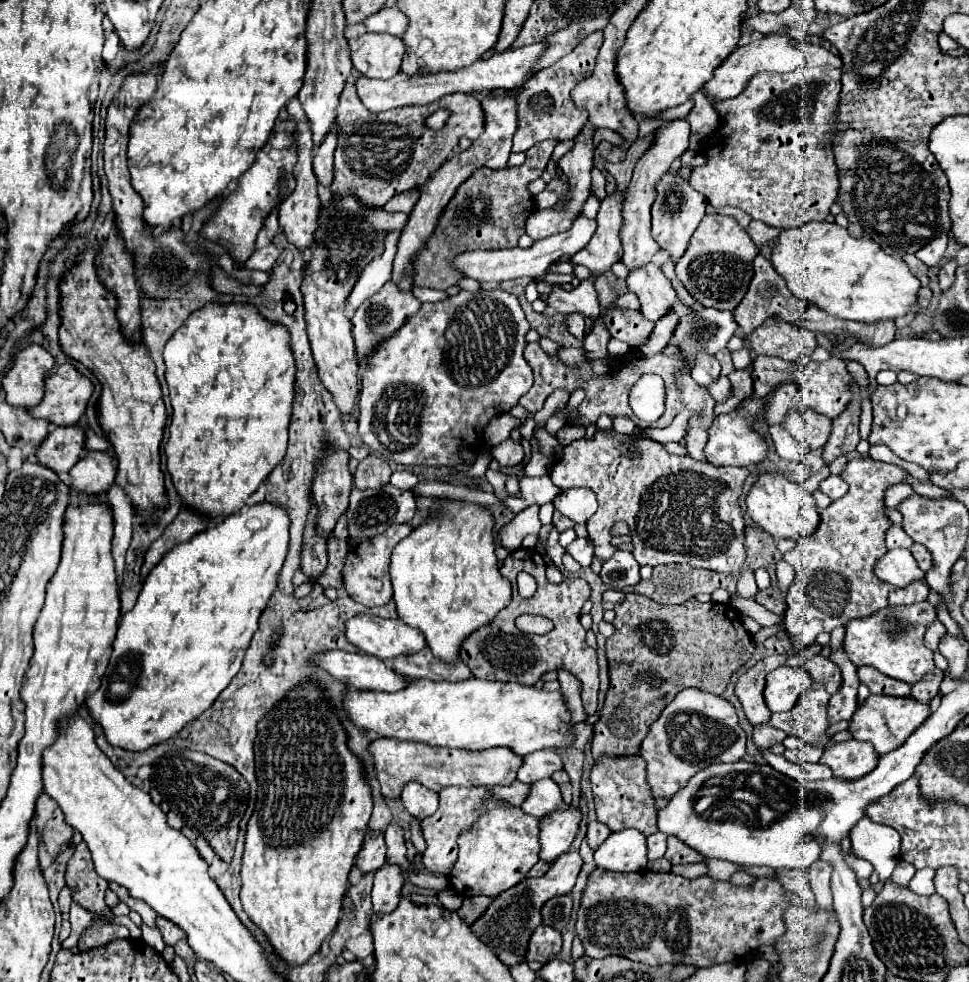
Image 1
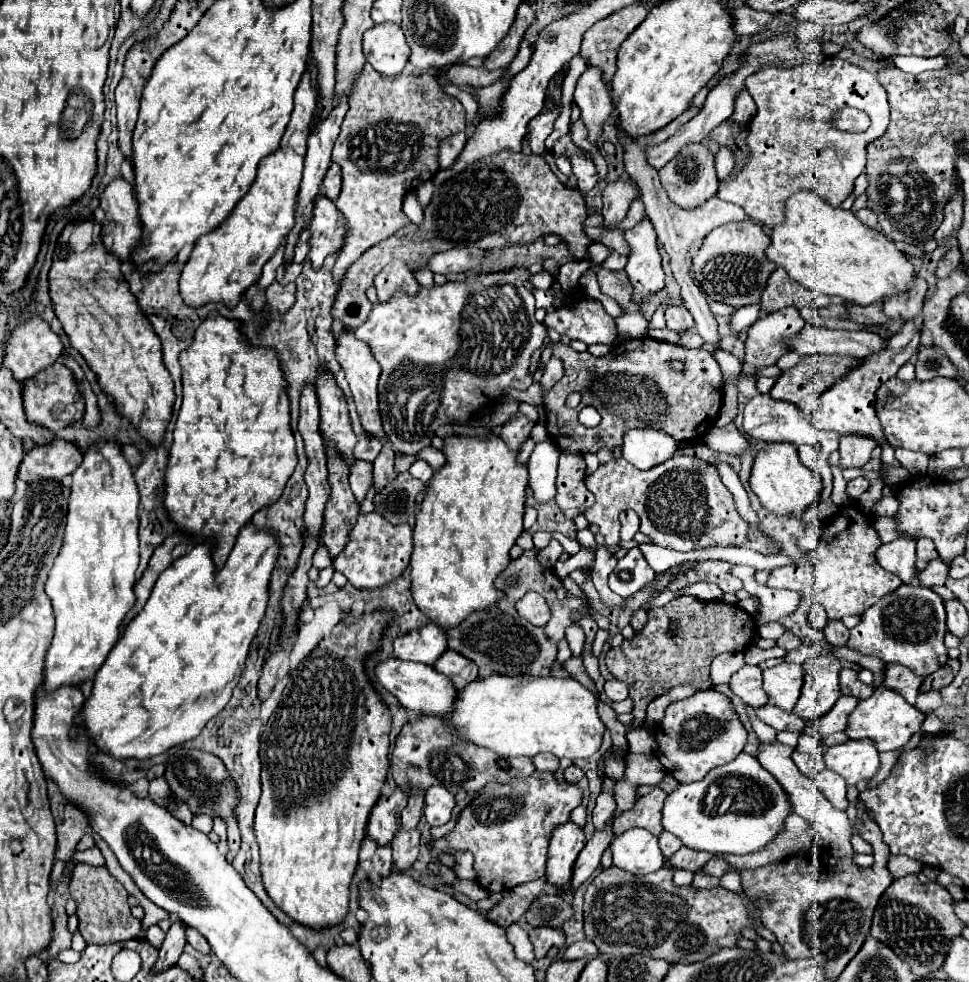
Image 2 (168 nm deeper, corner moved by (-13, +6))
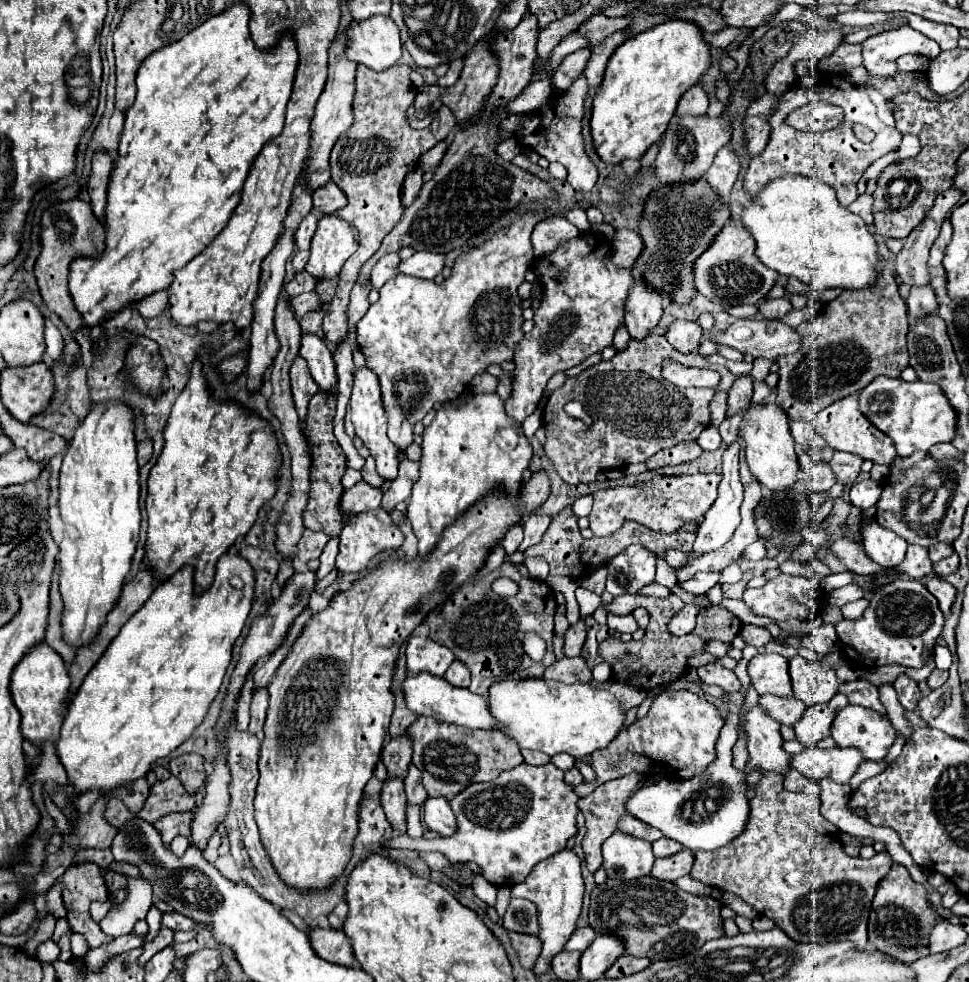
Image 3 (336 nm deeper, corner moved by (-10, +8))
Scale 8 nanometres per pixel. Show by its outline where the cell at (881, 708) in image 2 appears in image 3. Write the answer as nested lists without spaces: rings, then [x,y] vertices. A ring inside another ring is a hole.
[[[849,704],[833,720],[831,736],[841,748],[859,748],[865,760],[881,760],[897,740],[897,730],[887,714]]]

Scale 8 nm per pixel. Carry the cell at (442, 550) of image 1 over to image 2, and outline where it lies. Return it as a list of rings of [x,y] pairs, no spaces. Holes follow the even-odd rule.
[[[490,432],[486,438],[476,436],[446,436],[442,452],[446,464],[434,470],[426,484],[426,496],[414,526],[414,552],[410,558],[412,594],[416,606],[440,628],[458,626],[470,612],[486,608],[502,598],[502,592],[494,588],[496,576],[510,562],[510,548],[522,534],[522,514],[526,508],[528,466],[518,462],[518,452],[508,450],[500,434]]]

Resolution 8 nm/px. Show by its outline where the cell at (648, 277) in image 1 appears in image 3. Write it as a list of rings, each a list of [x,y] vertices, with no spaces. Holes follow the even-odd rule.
[[[673,320],[665,332],[665,338],[683,354],[699,348],[703,328],[691,320]]]

